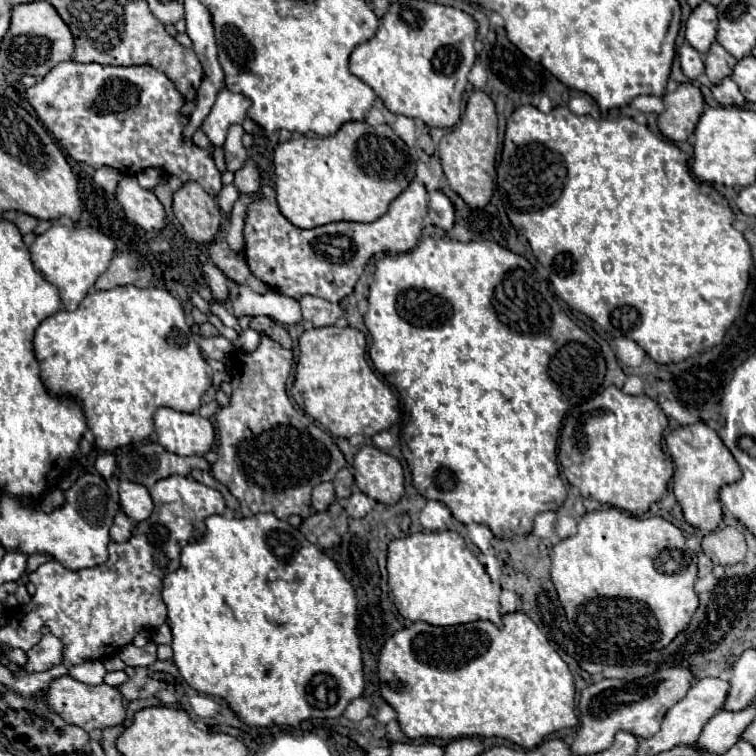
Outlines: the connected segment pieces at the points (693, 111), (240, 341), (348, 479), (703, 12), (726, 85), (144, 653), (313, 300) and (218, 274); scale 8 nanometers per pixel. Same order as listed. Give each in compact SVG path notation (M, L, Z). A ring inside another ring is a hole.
M681 83L677 91L663 95L663 103L665 111L657 119L659 131L675 143L687 141L697 123L697 115L701 115L705 107L699 87L693 83Z
M241 329L239 331L239 337L235 341L235 347L237 349L243 349L243 351L253 351L259 343L259 333L253 331L253 329Z
M341 469L335 475L333 485L335 485L337 499L347 499L351 495L351 489L353 489L353 475L351 475L351 471L349 469Z
M701 1L689 15L685 23L685 39L693 49L705 53L709 43L715 41L717 35L717 9L711 3Z
M725 77L719 85L711 85L711 95L721 103L721 105L735 105L735 107L743 107L747 101L741 95L739 87L735 85L735 81L731 77Z
M149 641L145 647L135 647L135 645L125 645L119 653L121 661L125 665L131 667L139 667L139 665L151 665L153 661L157 661L157 645L153 641Z
M303 297L299 299L303 319L309 319L315 327L333 325L339 317L345 317L345 311L339 307L339 303L331 303L321 297Z
M211 261L205 263L203 271L205 271L205 279L207 279L207 285L209 285L213 297L217 301L225 301L229 297L229 287L227 287L225 273L215 263L211 263Z

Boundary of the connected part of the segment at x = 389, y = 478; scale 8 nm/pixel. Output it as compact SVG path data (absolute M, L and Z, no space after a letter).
M361 447L353 457L355 483L371 499L393 505L403 495L401 463L377 447Z

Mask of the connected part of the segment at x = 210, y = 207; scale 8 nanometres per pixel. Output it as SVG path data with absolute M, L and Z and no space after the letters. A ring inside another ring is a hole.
M187 181L175 191L173 213L183 225L185 233L199 243L213 241L215 233L219 231L221 209L197 181Z

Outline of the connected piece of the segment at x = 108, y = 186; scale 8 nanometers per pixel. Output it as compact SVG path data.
M101 167L101 169L97 169L93 173L93 181L99 187L103 187L109 195L115 191L115 185L119 183L119 179L121 179L121 173L117 169L113 169L113 167Z

